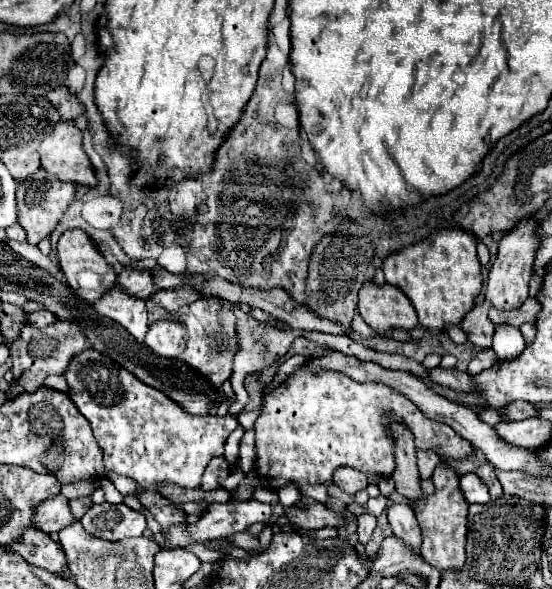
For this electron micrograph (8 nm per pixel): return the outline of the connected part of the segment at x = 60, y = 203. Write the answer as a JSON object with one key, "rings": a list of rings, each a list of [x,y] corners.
{"rings":[[[39,170],[33,178],[25,178],[25,182],[17,182],[17,206],[19,206],[19,224],[27,232],[29,244],[39,244],[43,238],[47,238],[57,222],[65,216],[65,210],[71,206],[77,194],[75,182],[61,182],[59,178],[53,178],[53,174]]]}

